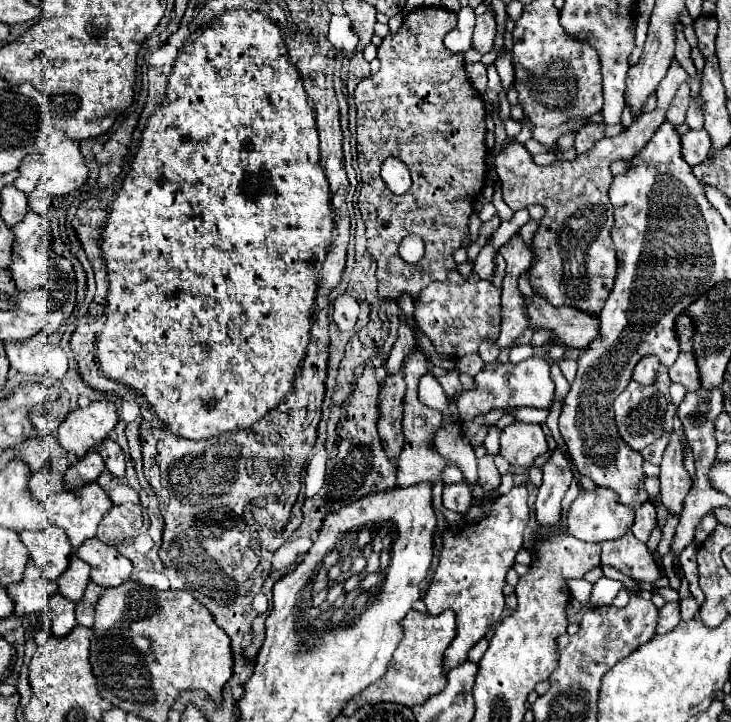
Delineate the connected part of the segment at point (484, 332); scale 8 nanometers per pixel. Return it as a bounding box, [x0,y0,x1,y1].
[415,282,501,360]

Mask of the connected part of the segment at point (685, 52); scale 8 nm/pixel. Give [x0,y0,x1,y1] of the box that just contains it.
[675,32,697,78]

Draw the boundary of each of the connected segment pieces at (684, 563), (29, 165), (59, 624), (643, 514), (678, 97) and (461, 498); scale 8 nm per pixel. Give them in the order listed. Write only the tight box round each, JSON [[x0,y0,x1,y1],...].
[[679,540,697,584],[13,154,41,194],[49,592,77,638],[631,500,655,542],[667,82,691,126],[443,482,471,514]]

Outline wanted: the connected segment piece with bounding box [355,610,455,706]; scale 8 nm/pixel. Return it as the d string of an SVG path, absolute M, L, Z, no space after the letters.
M411 610L401 624L403 624L405 638L395 650L387 674L381 680L377 680L377 684L371 684L369 688L365 688L365 692L361 692L355 698L359 706L377 704L377 702L395 702L403 706L415 706L415 704L423 704L431 694L437 694L445 688L447 676L443 674L443 658L445 658L445 650L455 638L453 612L429 616L429 612Z

